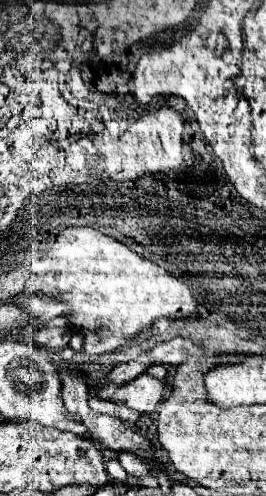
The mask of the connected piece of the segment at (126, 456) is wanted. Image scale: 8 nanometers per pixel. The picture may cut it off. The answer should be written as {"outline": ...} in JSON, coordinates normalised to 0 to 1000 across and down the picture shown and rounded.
{"outline":[[[462,911],[447,915],[447,935],[470,944],[477,956],[492,960],[545,960],[560,956],[560,944],[508,919],[508,915],[485,915],[485,911]]]}

